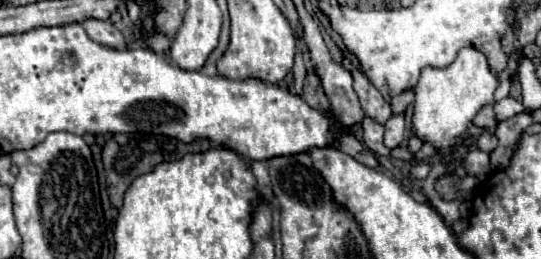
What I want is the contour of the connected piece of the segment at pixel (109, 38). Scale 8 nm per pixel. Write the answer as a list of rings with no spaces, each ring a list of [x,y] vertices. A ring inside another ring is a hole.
[[[84,19],[82,21],[82,27],[84,27],[84,31],[88,33],[88,37],[92,41],[96,41],[100,45],[106,45],[106,47],[112,47],[112,49],[118,49],[118,51],[124,51],[126,49],[126,43],[124,43],[122,33],[110,21]]]

